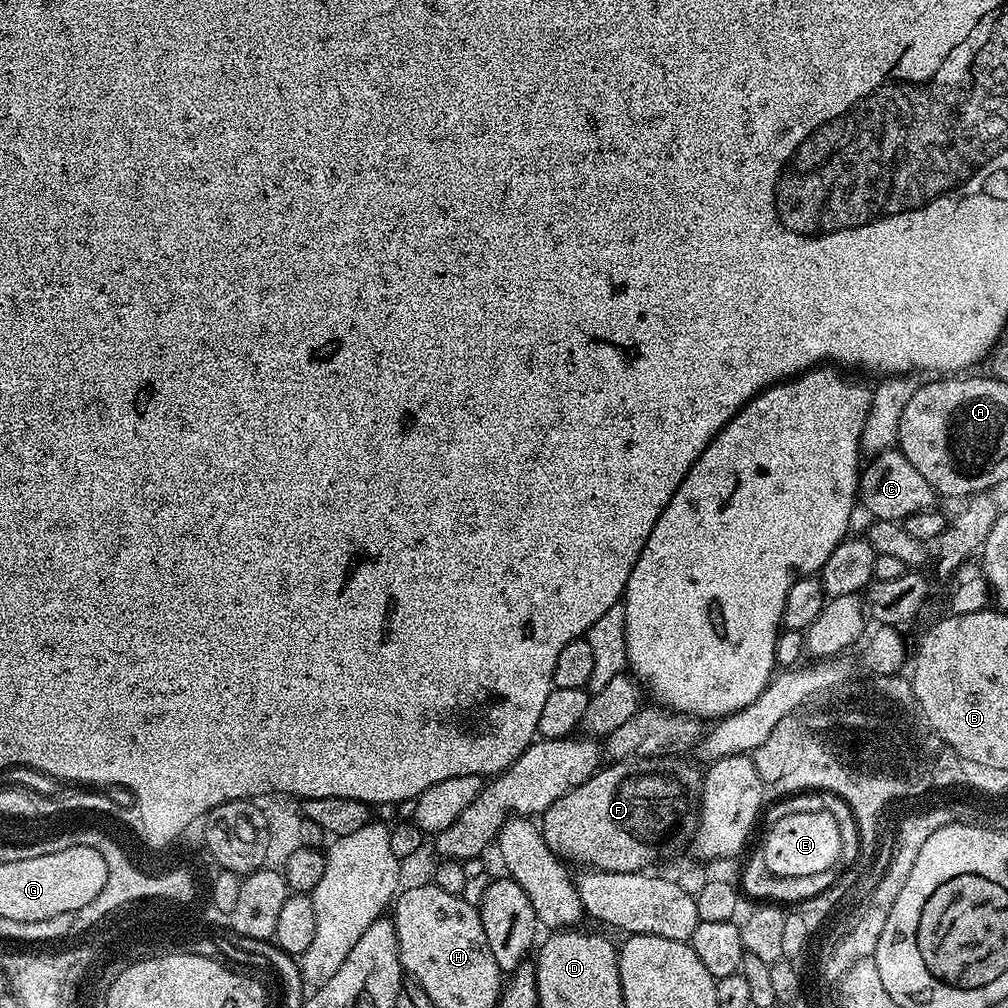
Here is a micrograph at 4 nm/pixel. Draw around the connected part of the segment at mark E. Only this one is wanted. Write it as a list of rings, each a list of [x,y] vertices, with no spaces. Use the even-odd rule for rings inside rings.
[[[829,812],[800,813],[787,815],[786,818],[772,820],[769,823],[768,833],[764,836],[762,851],[766,858],[766,864],[774,874],[780,876],[810,875],[818,871],[826,871],[833,867],[835,860],[842,856],[842,834],[838,834],[838,822]]]

